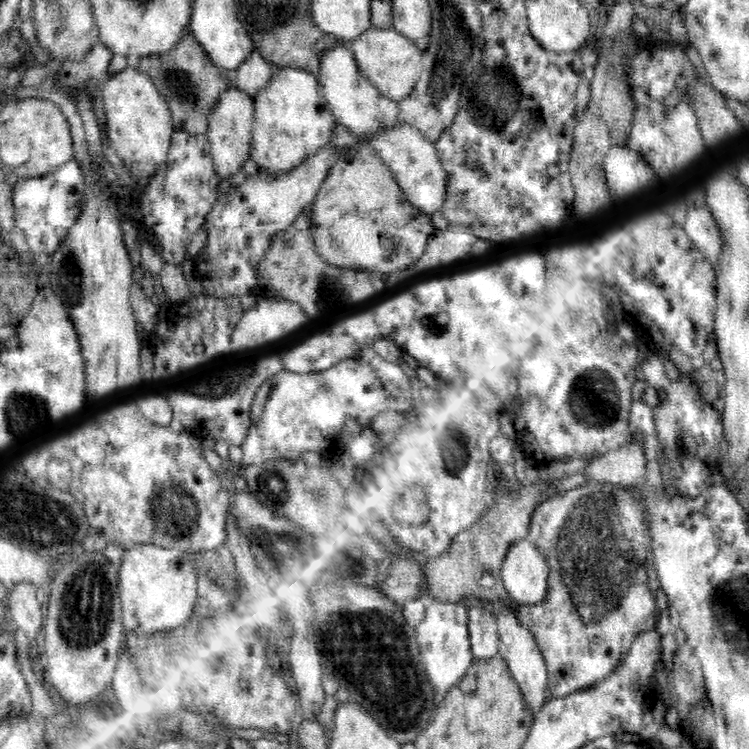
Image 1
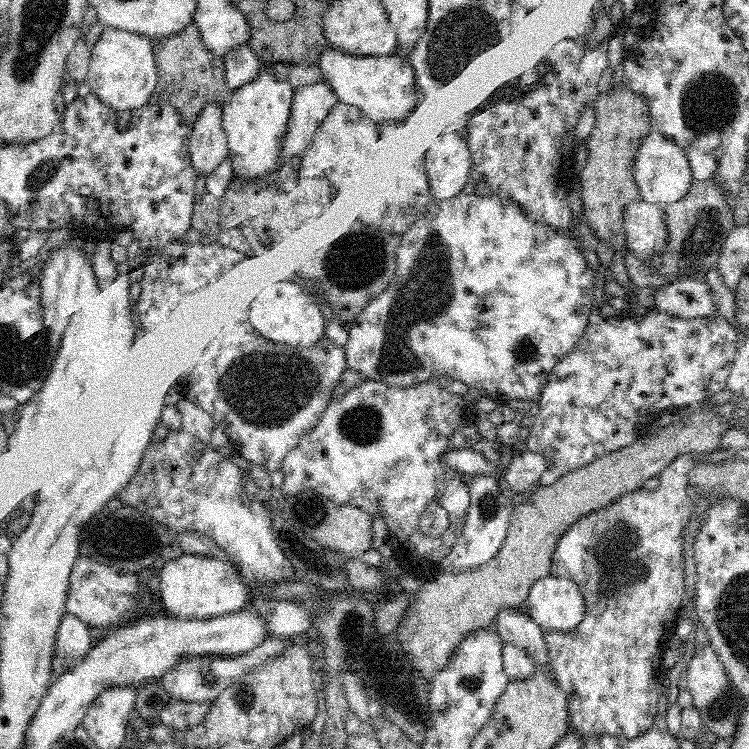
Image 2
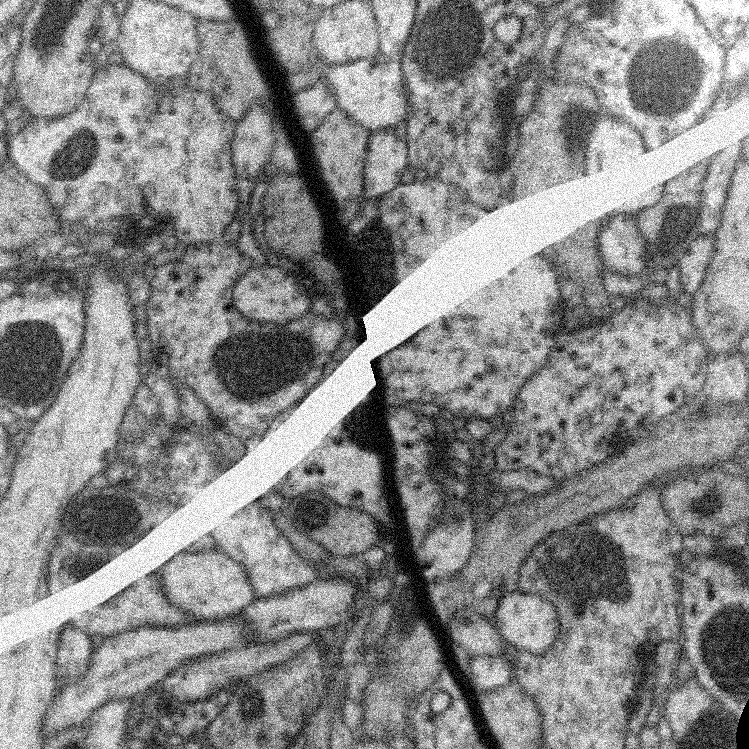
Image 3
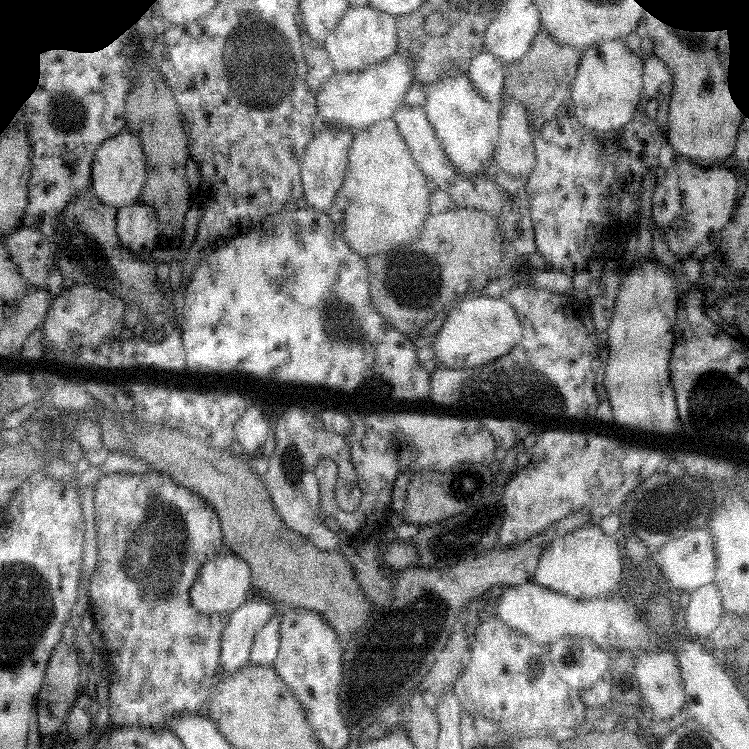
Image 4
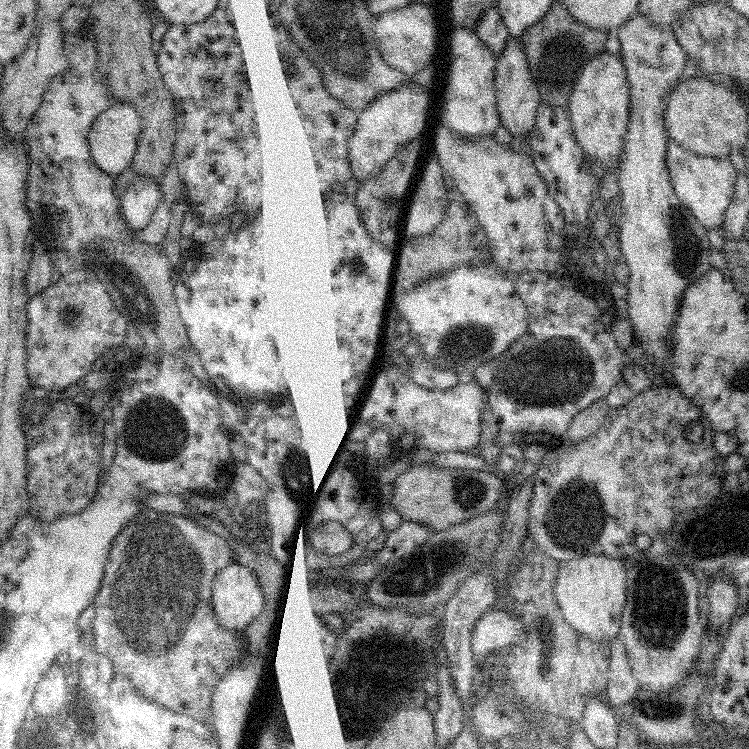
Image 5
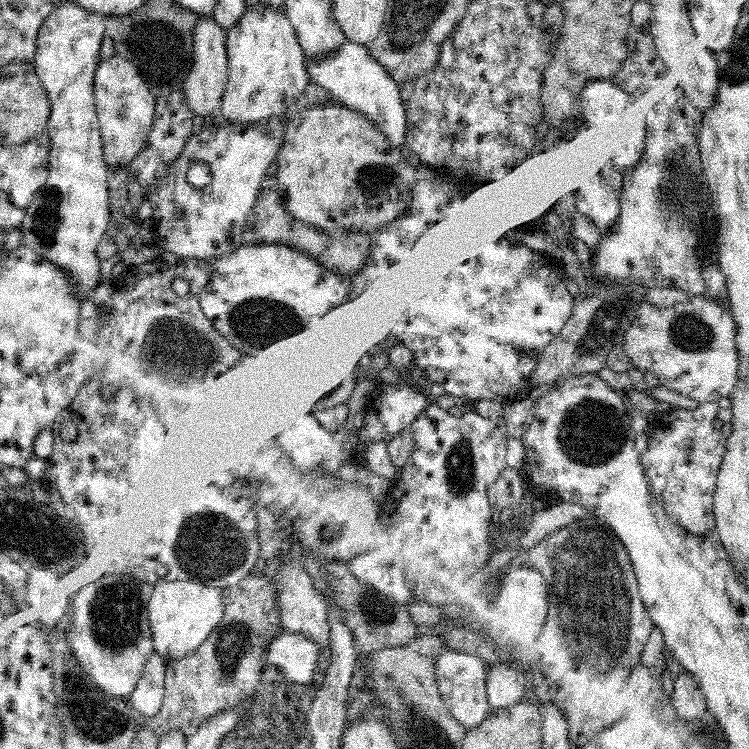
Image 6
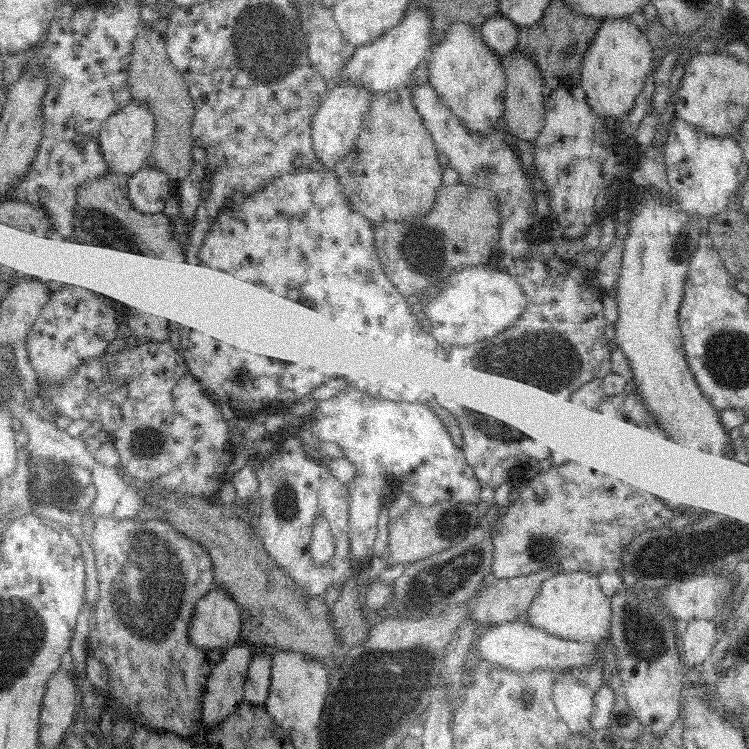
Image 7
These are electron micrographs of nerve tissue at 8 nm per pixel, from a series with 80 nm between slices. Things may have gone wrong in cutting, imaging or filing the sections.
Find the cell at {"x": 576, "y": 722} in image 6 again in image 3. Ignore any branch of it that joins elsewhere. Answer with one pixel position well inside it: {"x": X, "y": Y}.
{"x": 612, "y": 580}

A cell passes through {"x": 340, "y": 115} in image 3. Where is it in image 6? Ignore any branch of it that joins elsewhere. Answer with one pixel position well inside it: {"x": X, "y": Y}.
{"x": 336, "y": 170}

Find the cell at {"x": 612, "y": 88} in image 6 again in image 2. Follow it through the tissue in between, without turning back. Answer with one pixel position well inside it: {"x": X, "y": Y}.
{"x": 662, "y": 172}

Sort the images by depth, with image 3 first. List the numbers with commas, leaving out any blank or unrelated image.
3, 2, 4, 7, 1, 5, 6

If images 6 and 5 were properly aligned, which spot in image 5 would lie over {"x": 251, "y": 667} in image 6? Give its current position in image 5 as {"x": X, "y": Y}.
{"x": 522, "y": 652}

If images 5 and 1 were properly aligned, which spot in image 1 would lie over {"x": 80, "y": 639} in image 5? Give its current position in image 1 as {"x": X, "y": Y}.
{"x": 658, "y": 617}

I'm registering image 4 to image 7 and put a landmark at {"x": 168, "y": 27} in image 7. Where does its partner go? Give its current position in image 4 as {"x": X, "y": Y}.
{"x": 164, "y": 45}

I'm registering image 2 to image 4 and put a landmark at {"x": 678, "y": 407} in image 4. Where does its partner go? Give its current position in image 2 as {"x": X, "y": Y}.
{"x": 59, "y": 345}

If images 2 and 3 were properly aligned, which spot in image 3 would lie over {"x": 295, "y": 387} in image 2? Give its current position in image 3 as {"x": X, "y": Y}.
{"x": 281, "y": 364}

